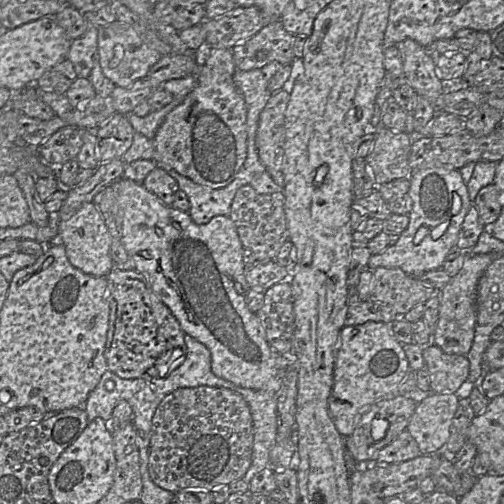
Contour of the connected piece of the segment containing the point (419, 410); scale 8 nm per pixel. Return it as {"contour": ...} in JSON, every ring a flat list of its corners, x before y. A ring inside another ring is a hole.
{"contour":[[432,392,419,398,406,430,417,442,421,454,444,454,459,399,457,393]]}

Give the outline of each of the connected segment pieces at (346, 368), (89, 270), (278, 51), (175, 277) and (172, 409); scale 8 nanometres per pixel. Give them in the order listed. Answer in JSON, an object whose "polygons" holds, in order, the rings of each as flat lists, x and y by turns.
{"polygons":[[[368,321,344,326,338,336,333,385,328,400,329,415,339,434,345,439,356,427,356,417,371,405,393,398,411,371,403,346,395,338,390,324]],[[93,202,83,205,68,220,57,221,57,242,65,247,69,262,85,274,104,277,112,270,111,237,100,211]],[[280,21,268,23,255,35,231,49,235,68,240,71,250,71,262,68,273,61,279,62,281,65,292,64,295,60,294,36,283,28]],[[126,178,114,181,113,190,118,200,117,228,121,242,123,243,129,257,134,262,134,269,146,276,153,291,178,320,184,333,201,342,209,349,211,353,211,371,213,374,241,388,277,393,281,387,283,373,290,364,290,357,282,356,270,347,266,340,265,330,259,320,259,317,247,306,246,294,249,290,249,286,246,282,245,265,243,263,244,247,240,241,236,226,231,218,229,216,218,215,214,216,206,224,196,224,191,219,188,212,180,211,172,206,164,204,156,195,149,192,143,184,136,183,133,180]],[[211,386,179,388,158,405,152,419,148,471,152,481,172,493,186,488,211,491,243,478,252,463,253,420,248,403,238,393]]]}

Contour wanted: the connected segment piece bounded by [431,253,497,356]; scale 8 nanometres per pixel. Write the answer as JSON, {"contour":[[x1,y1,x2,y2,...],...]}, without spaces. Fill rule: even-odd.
{"contour":[[465,254,459,272,436,293,439,293,439,319,431,337,431,343,439,346,445,353,467,356,471,349,477,326,476,294,480,277,494,261,493,254]]}

